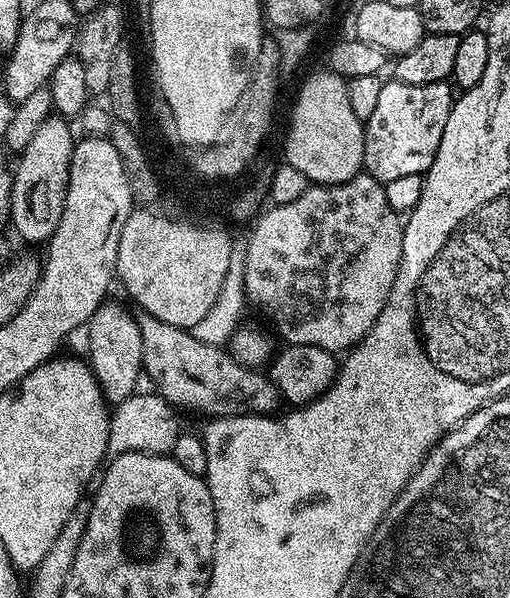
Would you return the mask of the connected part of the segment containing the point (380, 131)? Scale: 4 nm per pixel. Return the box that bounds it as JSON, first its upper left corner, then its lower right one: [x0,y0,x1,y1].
[363,79,453,183]

